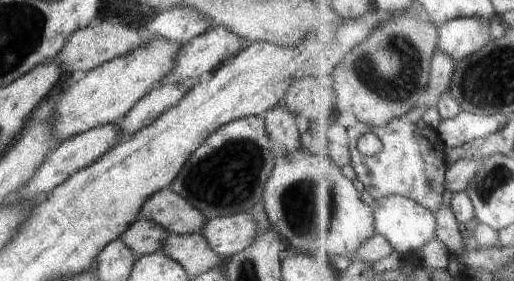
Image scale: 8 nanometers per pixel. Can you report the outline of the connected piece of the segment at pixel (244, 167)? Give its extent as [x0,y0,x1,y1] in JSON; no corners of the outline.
[169,116,275,220]

